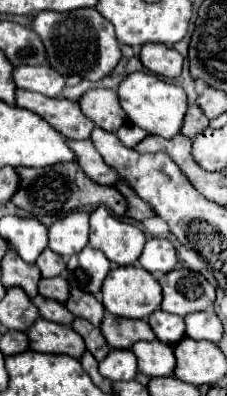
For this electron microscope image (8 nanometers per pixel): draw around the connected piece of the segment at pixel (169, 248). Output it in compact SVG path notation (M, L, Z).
M150 238L138 258L138 264L152 274L166 274L176 266L176 250L166 238Z

